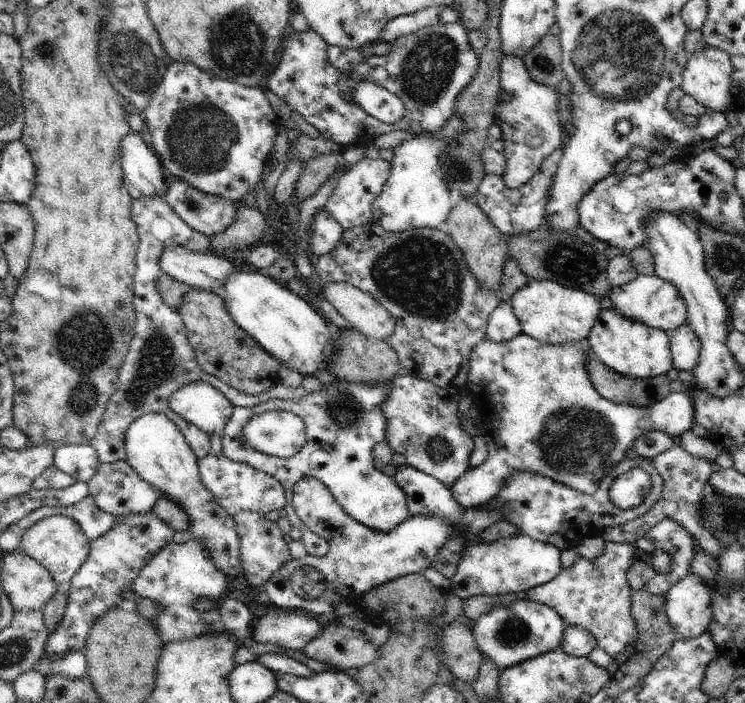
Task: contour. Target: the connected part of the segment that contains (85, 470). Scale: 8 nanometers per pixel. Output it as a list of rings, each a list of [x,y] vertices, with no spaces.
[[[90,444],[62,445],[55,452],[53,464],[74,480],[87,483],[101,465],[97,450]]]

